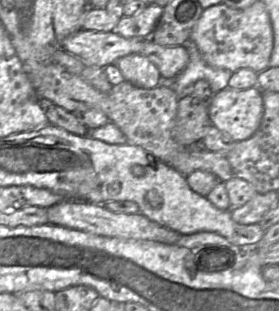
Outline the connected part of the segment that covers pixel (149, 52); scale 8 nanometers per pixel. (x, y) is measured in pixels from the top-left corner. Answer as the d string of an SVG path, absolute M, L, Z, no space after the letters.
M152 35L147 37L141 54L151 60L164 78L172 78L178 75L189 62L187 47L169 46L156 43Z

